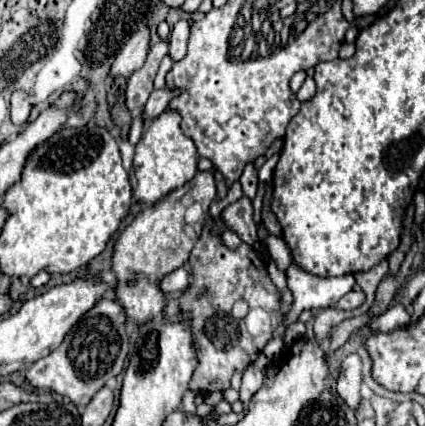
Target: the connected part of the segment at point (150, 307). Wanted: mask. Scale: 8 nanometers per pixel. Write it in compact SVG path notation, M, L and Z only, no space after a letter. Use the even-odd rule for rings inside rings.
M197 172L193 180L189 180L183 188L173 190L155 206L143 208L137 218L119 234L113 246L111 266L117 278L115 286L115 300L123 306L127 318L135 324L151 322L159 318L167 306L165 292L159 288L161 278L171 274L173 270L181 268L195 246L195 240L185 234L185 220L183 214L189 204L201 202L205 196L215 198L215 180L211 172Z

